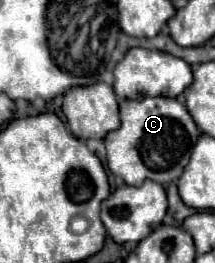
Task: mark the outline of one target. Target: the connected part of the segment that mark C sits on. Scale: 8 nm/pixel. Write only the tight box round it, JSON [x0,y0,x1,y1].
[105,98,199,186]

